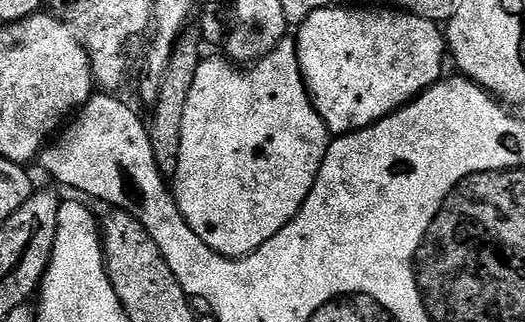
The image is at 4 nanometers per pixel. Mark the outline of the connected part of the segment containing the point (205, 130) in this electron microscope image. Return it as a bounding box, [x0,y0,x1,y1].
[173,36,329,258]

